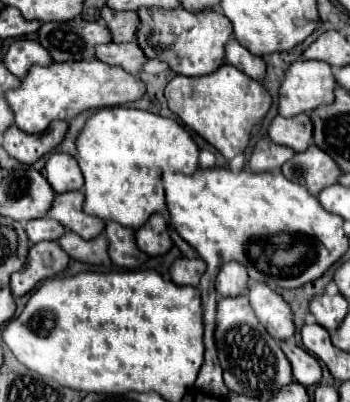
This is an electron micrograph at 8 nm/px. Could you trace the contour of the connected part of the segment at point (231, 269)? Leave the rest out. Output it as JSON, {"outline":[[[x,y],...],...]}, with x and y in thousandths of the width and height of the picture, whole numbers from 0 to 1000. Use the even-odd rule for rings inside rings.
{"outline":[[[677,649],[637,654],[626,669],[626,684],[614,694],[614,719],[631,739],[671,739],[689,734],[711,709],[711,684],[694,659]]]}

